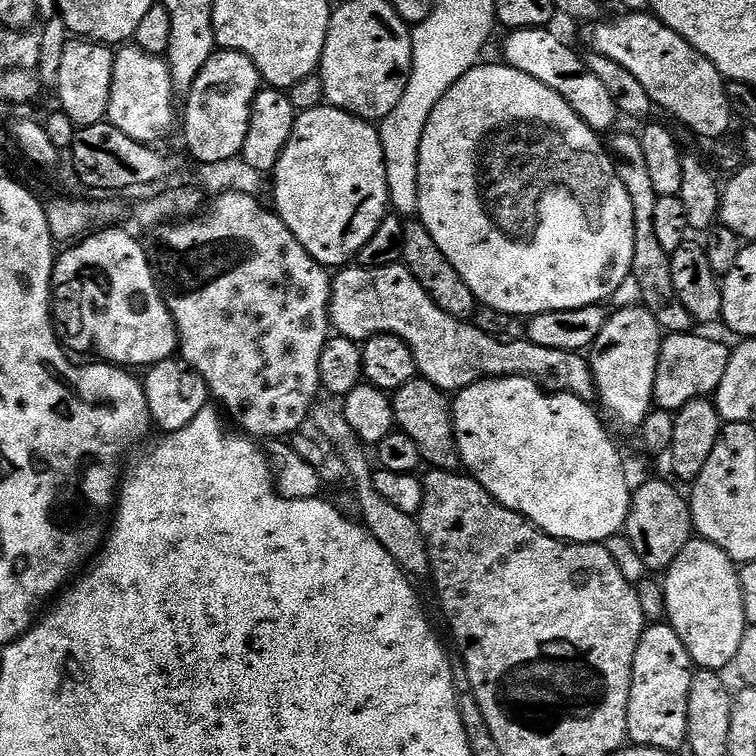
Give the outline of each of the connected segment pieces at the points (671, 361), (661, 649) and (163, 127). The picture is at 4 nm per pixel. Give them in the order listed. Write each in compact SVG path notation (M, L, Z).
M677 332L663 337L652 395L653 401L661 409L679 410L692 400L715 393L717 386L722 382L722 374L726 374L729 345L719 344L708 336L692 335L688 332Z
M667 622L652 624L656 629L656 648L648 648L648 676L632 676L628 702L628 737L633 745L650 748L684 748L688 739L688 695L694 673L692 655L682 642L682 638Z
M124 46L115 53L112 89L106 120L123 134L140 144L156 146L160 139L177 123L178 112L172 105L172 70L159 56L152 56L135 46Z

